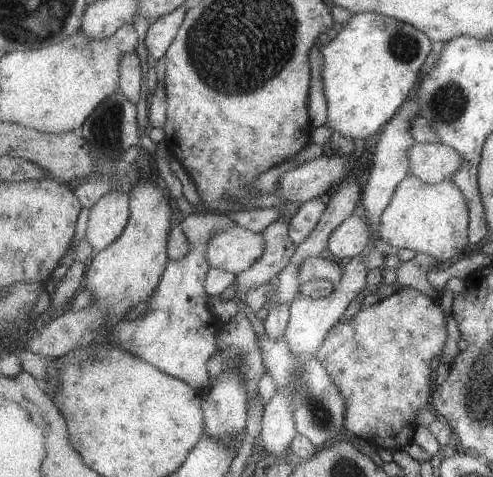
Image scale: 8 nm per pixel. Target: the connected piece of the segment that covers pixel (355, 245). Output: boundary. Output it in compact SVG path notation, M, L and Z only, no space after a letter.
M352 215L343 225L340 225L331 236L329 251L336 260L360 256L370 246L370 226L359 216Z

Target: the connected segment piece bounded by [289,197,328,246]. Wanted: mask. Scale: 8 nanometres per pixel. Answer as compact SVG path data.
M316 197L301 205L300 210L292 217L289 224L290 240L297 246L305 242L319 224L327 208L326 197Z

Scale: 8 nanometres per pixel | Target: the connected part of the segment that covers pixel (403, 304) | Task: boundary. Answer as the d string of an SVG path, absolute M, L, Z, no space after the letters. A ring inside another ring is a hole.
M403 287L395 291L391 296L379 301L372 306L363 308L349 321L341 320L337 325L332 327L330 334L327 336L326 342L320 347L316 353L316 358L321 362L321 365L327 370L331 381L343 396L345 404L345 421L344 429L351 432L355 437L366 441L369 445L377 449L387 449L391 452L402 450L404 446L413 443L413 434L417 428L417 410L425 408L427 404L431 404L433 388L431 388L431 362L433 358L437 358L443 352L445 344L447 344L449 332L447 332L446 312L443 312L439 298L433 295L427 295L412 287Z

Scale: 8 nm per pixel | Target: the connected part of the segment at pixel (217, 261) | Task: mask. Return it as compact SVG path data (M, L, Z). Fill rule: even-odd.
M237 223L211 238L208 262L212 268L237 276L253 266L264 249L264 234L246 230Z

